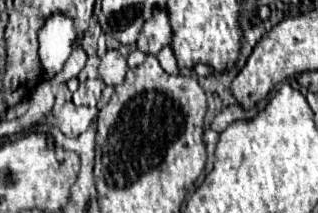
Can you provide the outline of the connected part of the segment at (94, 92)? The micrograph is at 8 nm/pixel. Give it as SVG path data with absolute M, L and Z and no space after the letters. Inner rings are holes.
M87 81L83 83L75 93L73 93L73 103L77 105L95 105L101 97L101 89L103 89L103 83L99 85L101 81ZM91 85L91 87L89 87Z

